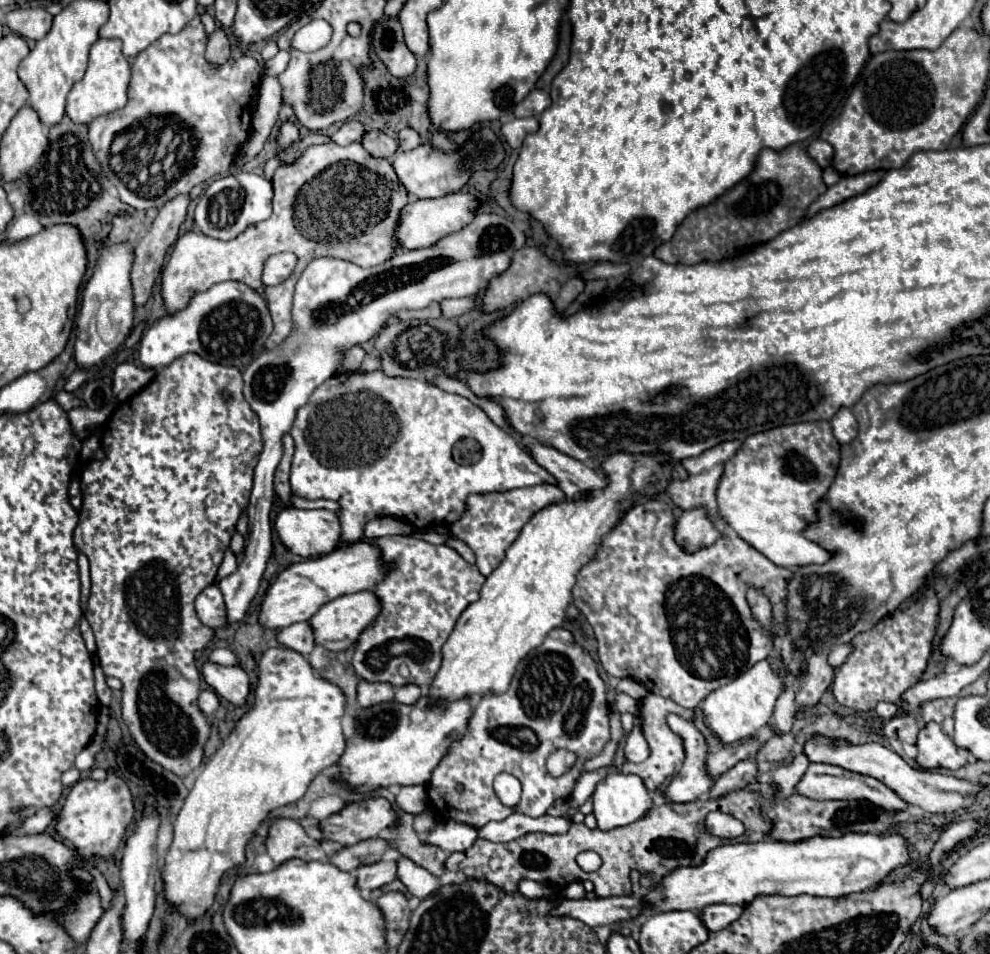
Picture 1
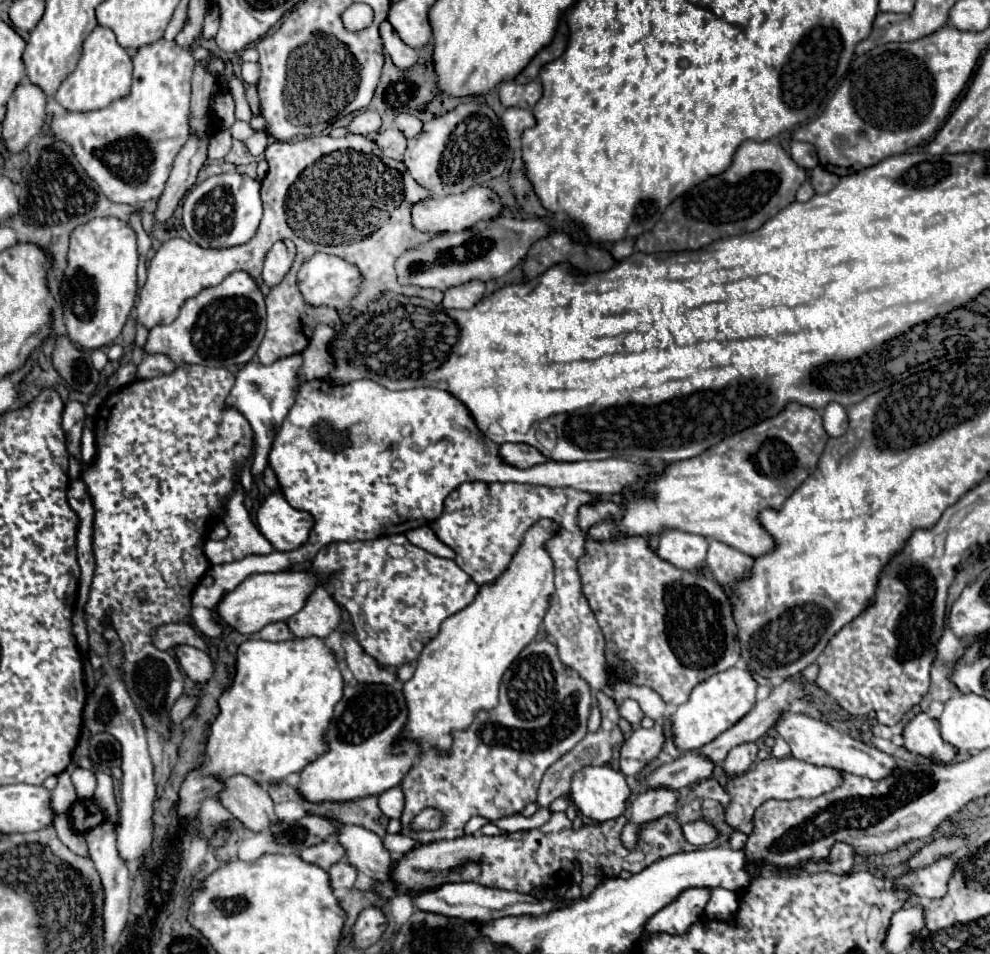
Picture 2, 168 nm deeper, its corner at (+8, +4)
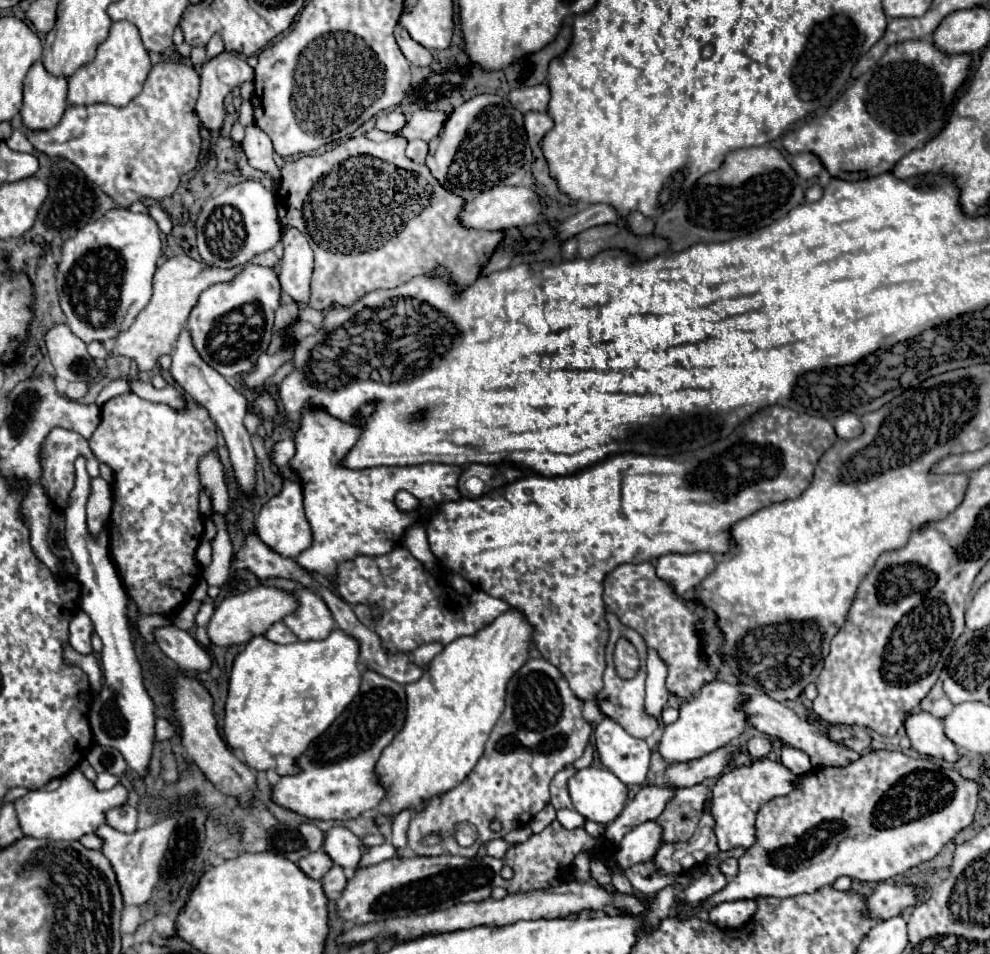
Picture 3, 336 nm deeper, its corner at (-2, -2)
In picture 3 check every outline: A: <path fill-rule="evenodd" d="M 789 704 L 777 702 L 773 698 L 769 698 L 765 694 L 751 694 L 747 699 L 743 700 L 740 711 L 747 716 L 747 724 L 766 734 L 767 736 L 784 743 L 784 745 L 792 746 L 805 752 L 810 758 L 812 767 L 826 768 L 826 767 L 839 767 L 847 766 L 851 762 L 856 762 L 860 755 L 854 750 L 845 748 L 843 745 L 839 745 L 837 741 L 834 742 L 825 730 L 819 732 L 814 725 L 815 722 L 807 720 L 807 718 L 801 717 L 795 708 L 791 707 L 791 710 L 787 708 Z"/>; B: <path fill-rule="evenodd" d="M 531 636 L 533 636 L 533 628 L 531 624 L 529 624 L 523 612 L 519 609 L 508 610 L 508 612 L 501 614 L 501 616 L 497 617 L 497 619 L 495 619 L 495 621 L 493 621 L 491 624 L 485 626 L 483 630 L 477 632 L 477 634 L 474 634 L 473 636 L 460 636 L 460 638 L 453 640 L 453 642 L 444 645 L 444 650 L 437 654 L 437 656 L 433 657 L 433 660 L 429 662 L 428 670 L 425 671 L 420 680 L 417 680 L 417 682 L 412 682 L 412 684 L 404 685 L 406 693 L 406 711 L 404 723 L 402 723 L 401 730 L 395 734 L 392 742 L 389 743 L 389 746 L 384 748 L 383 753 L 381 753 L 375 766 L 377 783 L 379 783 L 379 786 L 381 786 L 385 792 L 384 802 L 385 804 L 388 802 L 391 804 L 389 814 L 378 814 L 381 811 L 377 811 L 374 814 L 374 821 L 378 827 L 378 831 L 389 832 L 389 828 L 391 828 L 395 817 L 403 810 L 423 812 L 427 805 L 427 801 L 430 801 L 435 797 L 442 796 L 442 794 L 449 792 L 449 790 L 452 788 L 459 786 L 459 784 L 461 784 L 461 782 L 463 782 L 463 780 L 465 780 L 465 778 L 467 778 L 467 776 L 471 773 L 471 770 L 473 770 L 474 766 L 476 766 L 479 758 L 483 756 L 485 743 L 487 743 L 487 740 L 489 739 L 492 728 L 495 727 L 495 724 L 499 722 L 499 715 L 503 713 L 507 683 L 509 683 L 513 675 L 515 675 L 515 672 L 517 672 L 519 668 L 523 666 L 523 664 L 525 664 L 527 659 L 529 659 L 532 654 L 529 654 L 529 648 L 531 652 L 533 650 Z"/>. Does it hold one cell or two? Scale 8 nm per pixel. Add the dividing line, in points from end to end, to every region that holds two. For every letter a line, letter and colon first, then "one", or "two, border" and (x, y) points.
A: one
B: one

